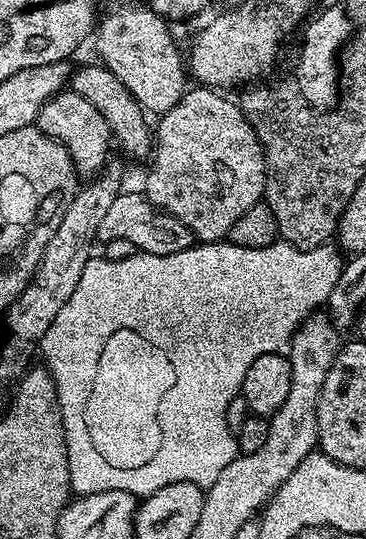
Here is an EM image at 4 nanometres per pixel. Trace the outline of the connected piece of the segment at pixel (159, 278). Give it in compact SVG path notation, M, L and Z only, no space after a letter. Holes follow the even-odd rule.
M198 242L188 250L180 250L176 254L148 254L138 252L123 260L107 260L105 258L91 258L84 266L84 274L80 274L80 282L76 282L76 290L72 290L72 298L60 306L60 314L52 318L52 326L44 334L40 345L40 356L44 359L44 367L54 379L54 390L58 395L58 405L62 415L62 425L66 435L66 449L68 450L68 470L70 471L70 487L78 496L100 494L108 490L124 490L139 498L150 496L156 490L168 486L172 482L192 482L202 489L208 489L216 478L224 471L224 466L239 456L238 441L232 428L226 425L226 411L230 403L239 399L244 382L244 374L248 374L248 366L260 358L260 354L269 352L285 353L290 347L290 340L294 337L298 327L311 314L317 313L327 303L337 279L340 278L344 256L333 243L321 244L312 250L300 250L296 246L285 242L275 242L267 248L245 248L229 242ZM102 318L110 318L110 340L104 340L102 354L96 358L96 340L102 340L106 328L102 328ZM92 420L112 420L112 430L104 436L112 436L112 442L120 442L120 460L118 468L110 468L102 456L96 454L90 442L90 432L98 432L92 426ZM120 424L120 432L114 428Z

